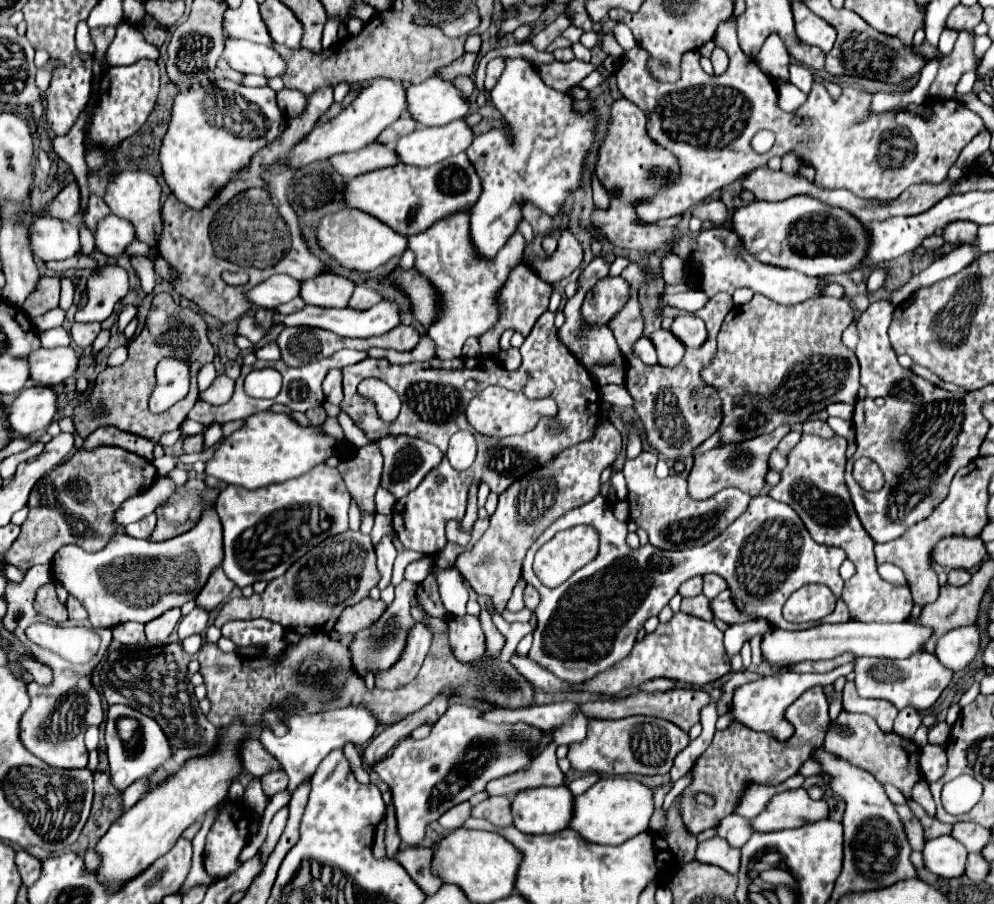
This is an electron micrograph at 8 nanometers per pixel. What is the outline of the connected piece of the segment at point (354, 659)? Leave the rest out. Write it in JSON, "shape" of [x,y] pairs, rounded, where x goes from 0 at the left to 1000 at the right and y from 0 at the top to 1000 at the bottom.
{"shape":[[[402,644],[398,648],[396,666],[386,675],[386,679],[370,697],[360,697],[356,701],[356,708],[350,712],[350,719],[352,719],[354,739],[356,739],[356,743],[362,746],[362,750],[368,750],[370,743],[374,743],[376,748],[380,743],[388,743],[396,732],[400,732],[400,728],[404,728],[410,704],[412,704],[412,697],[419,690],[414,679],[412,679],[416,657],[419,657],[419,646],[416,644]]]}

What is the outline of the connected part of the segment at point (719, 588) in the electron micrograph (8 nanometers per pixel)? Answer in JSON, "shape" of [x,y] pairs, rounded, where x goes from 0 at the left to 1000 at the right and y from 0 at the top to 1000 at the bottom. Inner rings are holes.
{"shape":[[[710,635],[708,637],[708,657],[716,664],[720,662],[724,655],[728,655],[732,648],[728,644],[726,637],[720,637],[720,635]]]}

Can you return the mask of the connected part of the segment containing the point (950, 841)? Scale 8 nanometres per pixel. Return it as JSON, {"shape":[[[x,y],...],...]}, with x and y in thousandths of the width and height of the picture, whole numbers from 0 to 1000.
{"shape":[[[958,925],[934,929],[930,936],[930,954],[934,962],[948,971],[964,971],[972,965],[974,940]]]}

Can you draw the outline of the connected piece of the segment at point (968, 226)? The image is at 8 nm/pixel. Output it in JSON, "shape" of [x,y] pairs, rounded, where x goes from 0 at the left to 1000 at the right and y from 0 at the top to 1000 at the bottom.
{"shape":[[[958,246],[958,250],[952,250],[950,265],[952,268],[964,268],[964,272],[980,272],[984,263],[984,250],[978,250],[978,246]]]}

